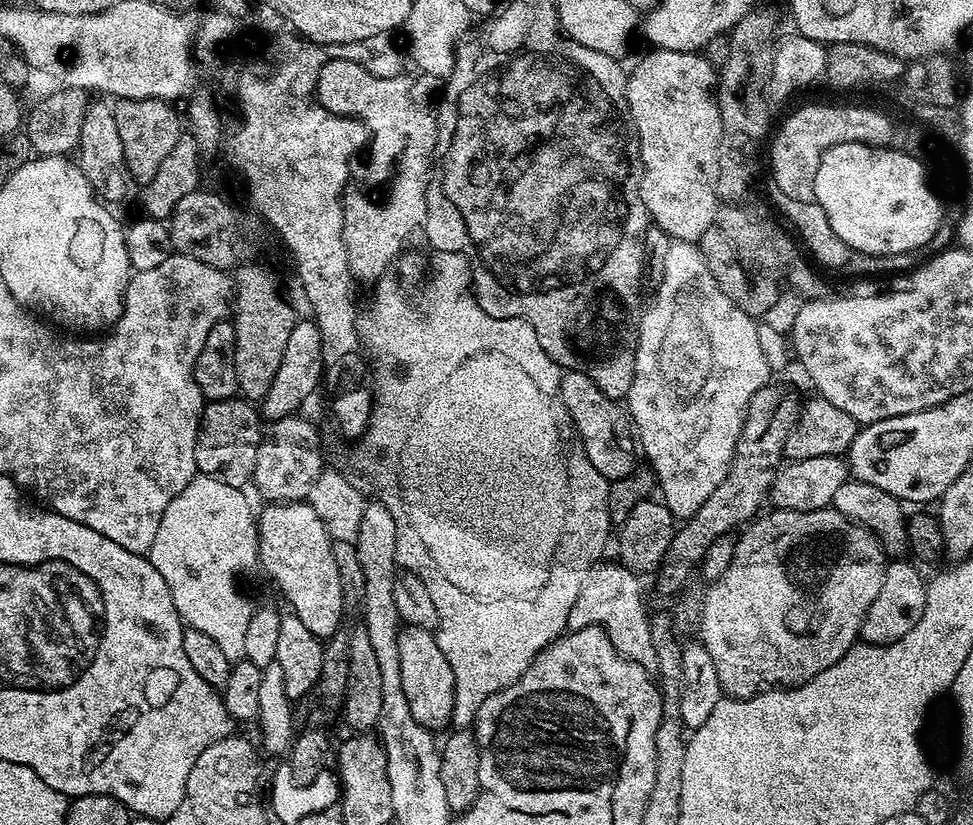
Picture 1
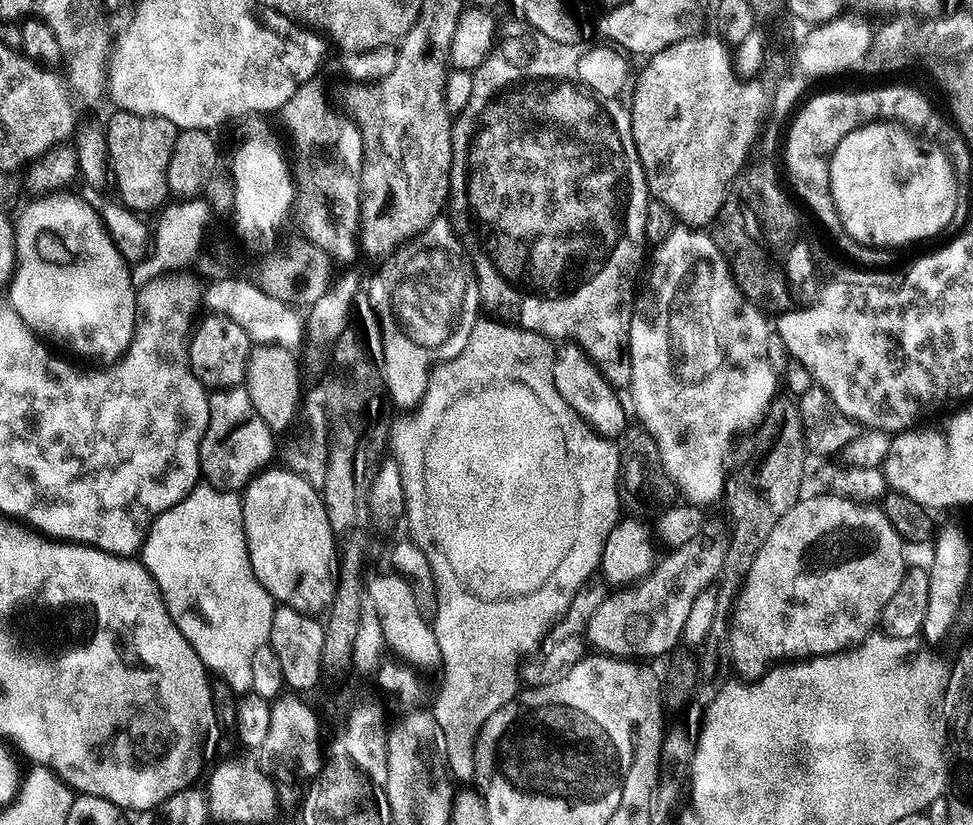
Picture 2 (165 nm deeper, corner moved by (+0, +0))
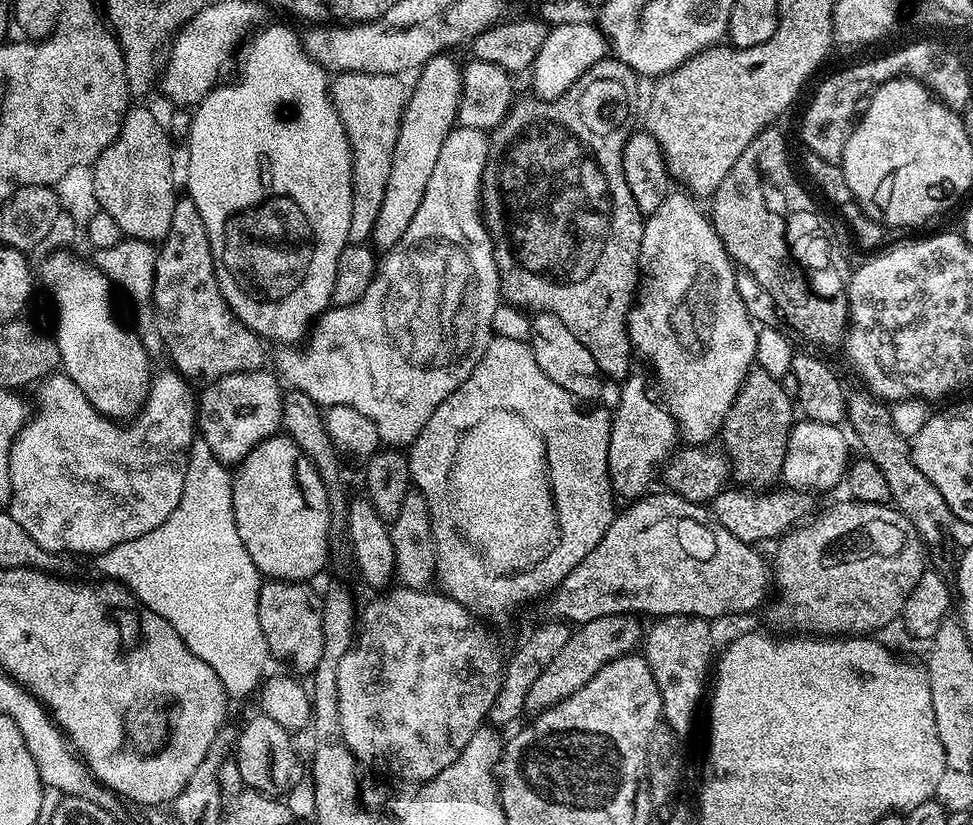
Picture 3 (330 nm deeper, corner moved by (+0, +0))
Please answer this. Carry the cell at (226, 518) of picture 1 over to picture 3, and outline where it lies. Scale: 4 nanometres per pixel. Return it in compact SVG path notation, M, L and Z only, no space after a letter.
M201 438L193 439L188 450L188 469L184 475L182 498L178 506L162 526L142 534L131 544L95 553L96 568L101 577L128 587L143 607L156 617L166 618L173 633L194 650L194 654L218 674L218 682L233 701L240 700L259 689L265 679L264 667L270 661L266 634L262 634L262 622L258 618L258 594L262 577L254 566L246 546L242 546L242 534L238 534L238 522L234 522L234 498L229 465L223 464Z

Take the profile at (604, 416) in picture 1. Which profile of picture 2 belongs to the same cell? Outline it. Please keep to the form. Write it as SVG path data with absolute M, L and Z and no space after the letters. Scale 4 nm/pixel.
M564 342L555 349L552 357L554 370L554 386L558 386L558 394L562 394L565 402L587 422L595 432L609 438L616 438L625 431L629 423L624 413L624 404L620 401L621 393L612 387L598 370L598 366L575 342Z

